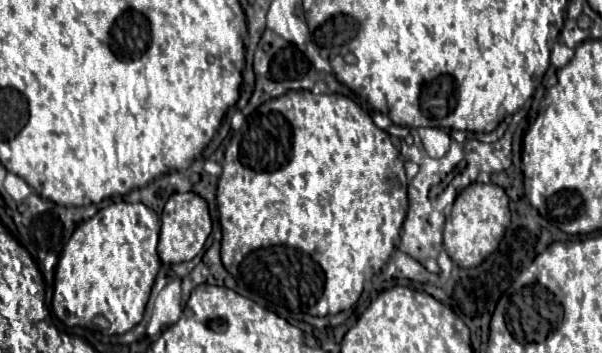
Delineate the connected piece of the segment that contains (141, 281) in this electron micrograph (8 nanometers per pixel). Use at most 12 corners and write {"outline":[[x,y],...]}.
{"outline":[[117,202],[63,248],[53,314],[109,334],[143,318],[159,216]]}

